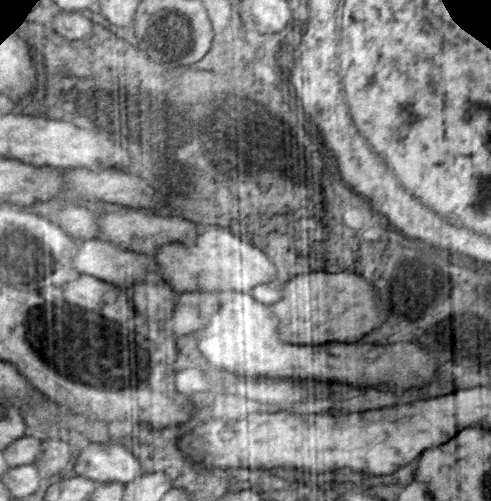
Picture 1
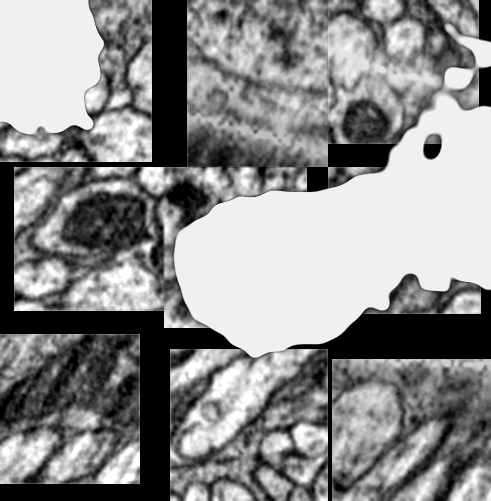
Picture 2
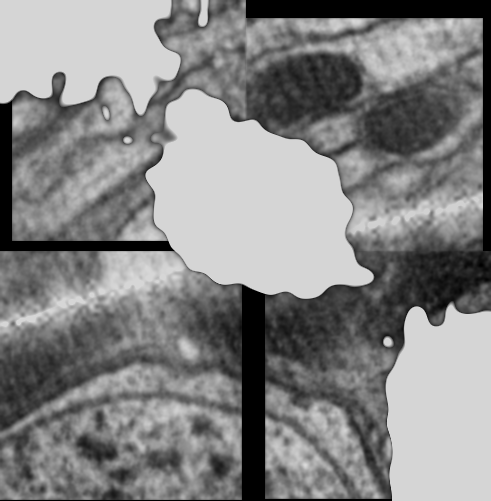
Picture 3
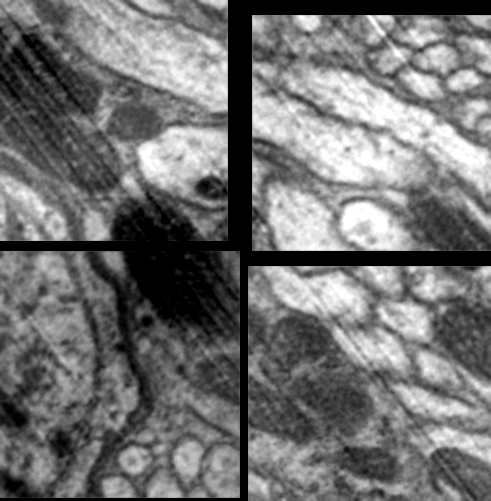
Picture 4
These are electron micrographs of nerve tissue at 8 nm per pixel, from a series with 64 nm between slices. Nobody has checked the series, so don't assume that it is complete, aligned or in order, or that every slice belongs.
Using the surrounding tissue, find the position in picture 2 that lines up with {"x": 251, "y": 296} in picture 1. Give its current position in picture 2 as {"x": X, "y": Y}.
{"x": 114, "y": 108}

